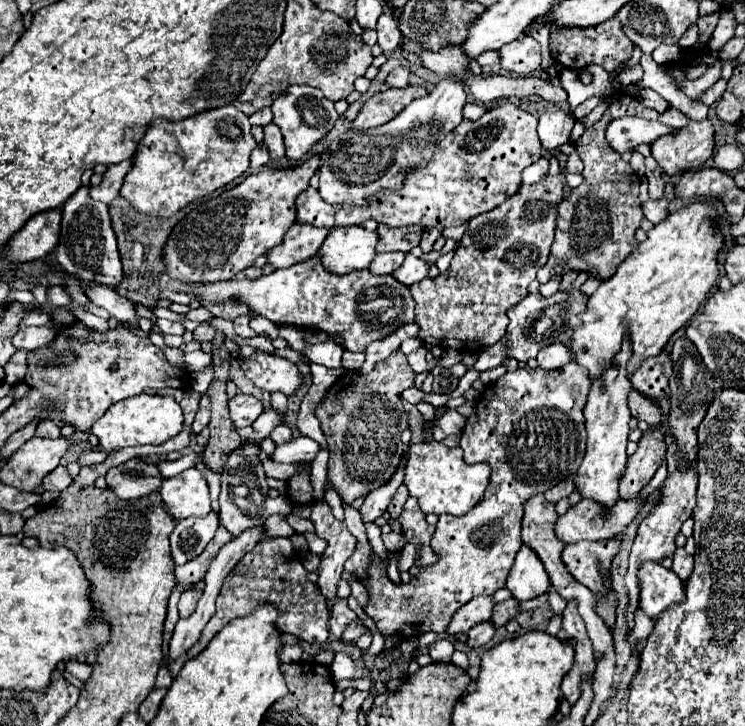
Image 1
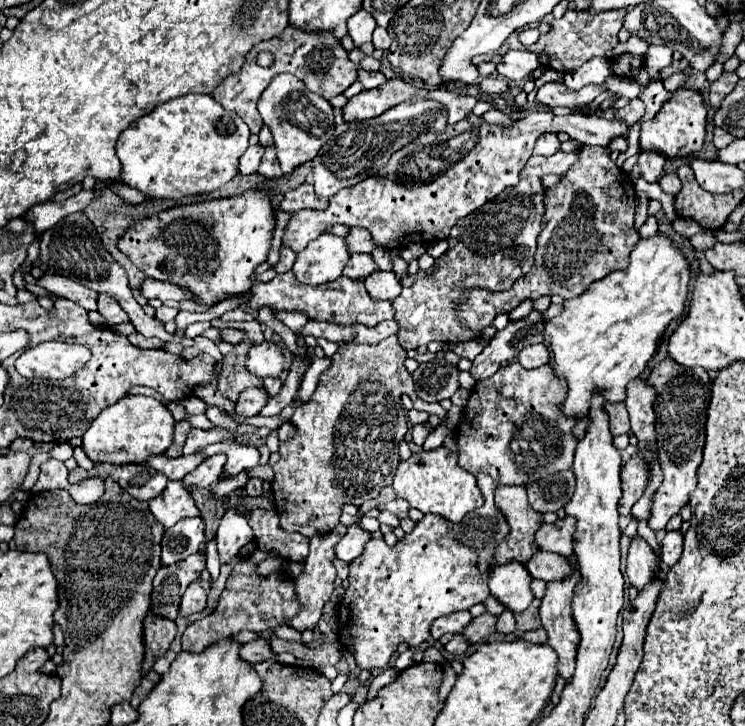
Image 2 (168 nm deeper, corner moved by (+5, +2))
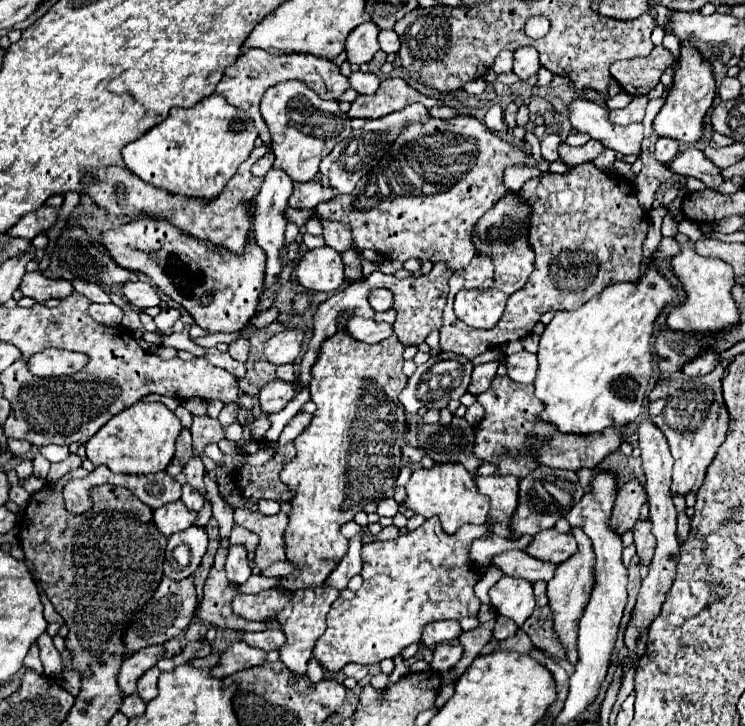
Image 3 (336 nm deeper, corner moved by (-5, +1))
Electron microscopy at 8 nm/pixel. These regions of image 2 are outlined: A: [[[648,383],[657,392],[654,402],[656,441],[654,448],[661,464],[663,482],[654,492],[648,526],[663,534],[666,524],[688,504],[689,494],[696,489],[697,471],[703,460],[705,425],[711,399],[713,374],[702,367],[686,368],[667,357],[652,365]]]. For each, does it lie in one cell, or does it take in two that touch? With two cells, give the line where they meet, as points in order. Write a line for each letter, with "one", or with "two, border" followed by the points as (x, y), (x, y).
A: one

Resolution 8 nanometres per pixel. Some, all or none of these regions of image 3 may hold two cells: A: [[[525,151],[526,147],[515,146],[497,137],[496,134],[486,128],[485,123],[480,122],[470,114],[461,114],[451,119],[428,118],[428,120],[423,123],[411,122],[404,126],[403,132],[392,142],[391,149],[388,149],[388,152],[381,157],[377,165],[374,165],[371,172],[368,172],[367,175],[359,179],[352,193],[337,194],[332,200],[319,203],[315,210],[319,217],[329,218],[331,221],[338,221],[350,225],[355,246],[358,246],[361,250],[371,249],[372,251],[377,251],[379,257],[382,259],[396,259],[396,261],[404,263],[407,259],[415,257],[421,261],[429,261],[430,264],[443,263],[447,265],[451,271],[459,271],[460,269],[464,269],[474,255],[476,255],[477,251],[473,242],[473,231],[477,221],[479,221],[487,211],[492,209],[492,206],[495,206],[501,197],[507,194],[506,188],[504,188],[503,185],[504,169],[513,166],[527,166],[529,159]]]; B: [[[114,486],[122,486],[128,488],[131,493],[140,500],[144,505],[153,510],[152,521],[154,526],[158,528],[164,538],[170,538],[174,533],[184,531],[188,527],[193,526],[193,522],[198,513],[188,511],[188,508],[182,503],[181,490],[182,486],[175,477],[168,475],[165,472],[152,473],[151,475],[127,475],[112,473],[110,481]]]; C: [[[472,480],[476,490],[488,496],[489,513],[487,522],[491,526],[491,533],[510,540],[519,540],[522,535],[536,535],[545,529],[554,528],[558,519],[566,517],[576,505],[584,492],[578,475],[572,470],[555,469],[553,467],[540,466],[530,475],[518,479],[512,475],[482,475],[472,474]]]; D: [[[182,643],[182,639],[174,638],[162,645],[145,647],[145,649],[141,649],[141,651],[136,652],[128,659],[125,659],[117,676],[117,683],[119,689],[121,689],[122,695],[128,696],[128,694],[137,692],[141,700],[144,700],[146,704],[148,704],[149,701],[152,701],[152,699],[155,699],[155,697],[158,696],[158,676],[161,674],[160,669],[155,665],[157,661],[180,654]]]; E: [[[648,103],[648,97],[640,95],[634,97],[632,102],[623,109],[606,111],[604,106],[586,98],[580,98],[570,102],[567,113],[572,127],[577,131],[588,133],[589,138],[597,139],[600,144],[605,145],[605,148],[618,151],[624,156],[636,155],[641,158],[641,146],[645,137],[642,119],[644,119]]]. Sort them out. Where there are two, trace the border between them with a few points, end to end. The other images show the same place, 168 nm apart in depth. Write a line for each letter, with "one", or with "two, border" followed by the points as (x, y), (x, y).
A: one
B: two, border (180, 500), (168, 502), (152, 509)
C: two, border (519, 480), (518, 503), (509, 516), (508, 521), (509, 537)
D: two, border (154, 666), (149, 668), (137, 680), (137, 691)
E: two, border (609, 111), (608, 117), (617, 124), (641, 123)

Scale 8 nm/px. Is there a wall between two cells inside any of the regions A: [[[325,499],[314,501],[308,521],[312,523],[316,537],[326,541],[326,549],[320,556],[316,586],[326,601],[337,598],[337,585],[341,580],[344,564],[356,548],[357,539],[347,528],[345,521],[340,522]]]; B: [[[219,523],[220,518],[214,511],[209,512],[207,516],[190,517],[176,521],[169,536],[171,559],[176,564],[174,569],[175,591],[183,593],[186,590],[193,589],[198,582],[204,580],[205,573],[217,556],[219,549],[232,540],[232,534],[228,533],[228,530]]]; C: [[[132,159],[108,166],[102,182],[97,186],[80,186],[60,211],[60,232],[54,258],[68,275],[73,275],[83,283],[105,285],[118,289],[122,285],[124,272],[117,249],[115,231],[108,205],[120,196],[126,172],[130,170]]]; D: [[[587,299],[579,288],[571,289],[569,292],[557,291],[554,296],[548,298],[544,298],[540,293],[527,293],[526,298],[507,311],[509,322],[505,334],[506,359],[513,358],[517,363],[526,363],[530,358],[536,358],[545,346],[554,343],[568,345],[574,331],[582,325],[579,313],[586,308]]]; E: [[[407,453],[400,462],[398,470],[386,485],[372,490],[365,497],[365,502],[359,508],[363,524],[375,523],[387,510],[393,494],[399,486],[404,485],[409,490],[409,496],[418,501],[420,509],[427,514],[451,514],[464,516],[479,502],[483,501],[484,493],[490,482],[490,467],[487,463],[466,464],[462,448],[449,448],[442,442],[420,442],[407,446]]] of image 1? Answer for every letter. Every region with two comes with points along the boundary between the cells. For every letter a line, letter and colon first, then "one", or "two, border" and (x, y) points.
A: one
B: two, border (218, 524), (212, 537), (197, 556), (176, 565)
C: two, border (88, 187), (87, 194), (93, 200), (107, 205)
D: one
E: two, border (405, 456), (404, 470), (403, 484)

